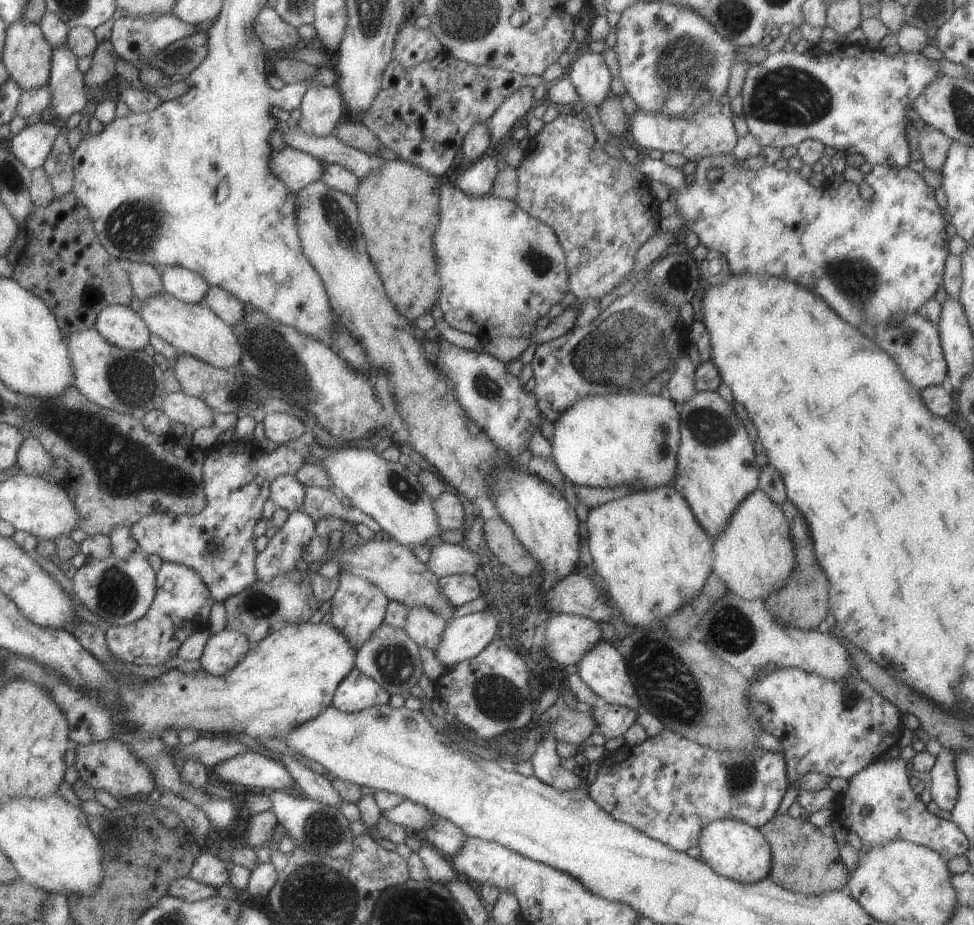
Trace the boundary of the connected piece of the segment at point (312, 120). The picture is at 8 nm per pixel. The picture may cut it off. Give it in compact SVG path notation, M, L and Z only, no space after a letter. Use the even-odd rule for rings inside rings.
M318 85L305 92L298 107L301 117L293 124L307 135L332 135L343 108L342 97L335 86Z

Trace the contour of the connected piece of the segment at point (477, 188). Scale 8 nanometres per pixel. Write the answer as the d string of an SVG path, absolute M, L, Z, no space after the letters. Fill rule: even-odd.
M478 159L457 176L454 186L469 197L483 197L492 192L492 185L498 174L495 159Z

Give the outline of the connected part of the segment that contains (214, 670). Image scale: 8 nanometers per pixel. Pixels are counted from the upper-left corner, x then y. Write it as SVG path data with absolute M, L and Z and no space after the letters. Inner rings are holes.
M224 629L215 635L211 634L199 658L201 669L209 676L225 676L243 660L249 646L247 638L233 630Z

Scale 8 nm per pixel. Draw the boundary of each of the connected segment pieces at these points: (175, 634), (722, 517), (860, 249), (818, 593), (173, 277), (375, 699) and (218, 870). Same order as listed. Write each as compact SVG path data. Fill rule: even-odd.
M162 562L155 574L156 588L151 605L136 622L106 628L104 640L113 658L123 663L153 666L177 656L179 646L191 634L206 627L213 600L199 574L183 564Z
M696 391L687 402L683 402L677 409L680 440L671 486L683 496L683 500L687 502L701 529L710 539L717 539L727 526L729 514L735 512L735 508L747 494L758 488L758 477L761 470L755 463L754 444L747 436L741 420L735 415L734 408L725 402L716 391Z
M640 152L642 158L639 164L639 172L649 181L660 181L674 191L674 200L676 203L676 212L683 221L682 228L693 232L697 235L699 243L704 246L707 251L714 250L725 257L728 263L731 275L753 275L763 274L766 276L775 276L779 279L786 279L794 284L803 286L807 290L811 290L813 294L821 296L829 308L843 318L845 322L849 322L851 326L859 326L861 322L867 322L871 326L879 324L879 322L887 322L891 316L899 314L899 312L920 312L923 309L923 304L935 294L935 290L942 286L942 275L944 272L944 263L948 252L948 236L945 233L947 218L944 215L944 210L937 205L934 200L934 190L927 186L923 181L922 174L913 172L908 167L893 167L873 165L871 171L865 175L863 181L873 189L873 196L869 200L863 200L859 196L859 188L857 184L852 184L843 180L837 189L831 189L826 184L820 188L809 186L806 180L801 176L799 171L785 167L782 170L776 170L773 165L764 165L756 170L741 169L740 162L732 158L731 154L711 155L704 157L697 162L697 167L694 172L695 180L693 184L687 184L685 177L680 168L669 167L662 160L651 160L645 152ZM717 168L721 170L721 176L715 182L707 180L707 171Z
M787 499L780 505L780 508L785 520L789 522L794 547L794 566L792 574L784 583L784 586L780 590L773 592L764 601L765 611L781 627L793 627L809 631L821 630L821 628L824 628L823 621L829 612L828 589L830 587L827 578L816 562L811 534L801 512Z
M179 266L163 268L160 278L164 292L185 303L203 303L210 288L199 274Z
M354 667L337 686L330 706L343 713L353 713L388 702L388 693Z
M203 852L194 859L186 878L217 890L228 883L228 870L218 857Z

